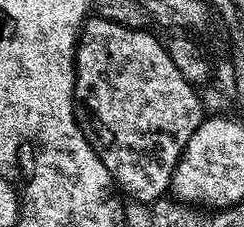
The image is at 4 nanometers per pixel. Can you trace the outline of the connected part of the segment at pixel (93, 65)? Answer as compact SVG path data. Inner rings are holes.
M85 18L80 38L76 40L76 80L72 94L78 125L102 165L110 169L113 183L125 196L128 194L145 205L165 198L186 141L190 141L194 129L198 129L206 117L197 88L181 73L178 65L174 65L167 46L150 32L148 29L135 31L105 19Z

